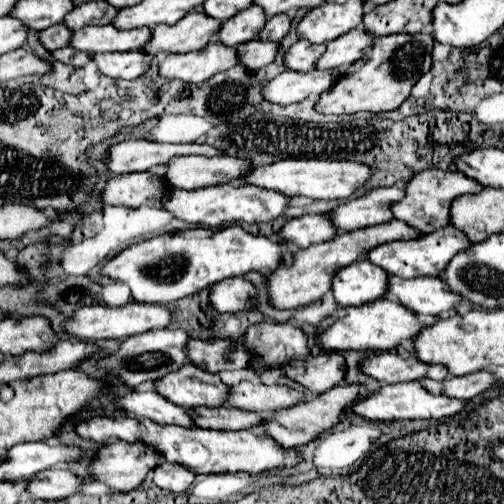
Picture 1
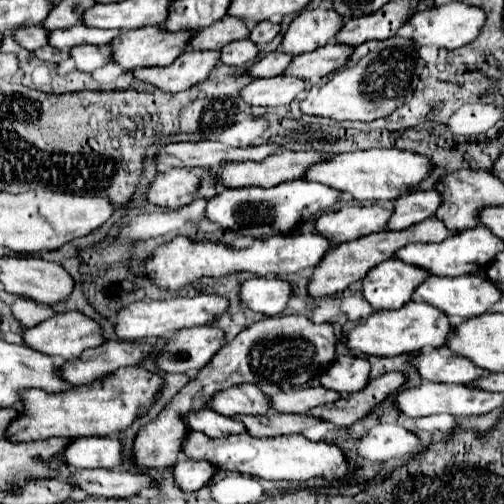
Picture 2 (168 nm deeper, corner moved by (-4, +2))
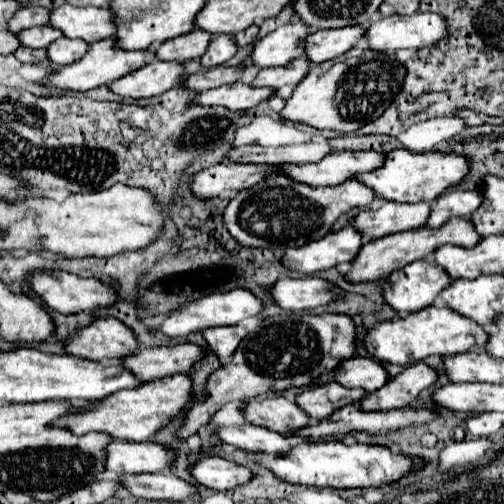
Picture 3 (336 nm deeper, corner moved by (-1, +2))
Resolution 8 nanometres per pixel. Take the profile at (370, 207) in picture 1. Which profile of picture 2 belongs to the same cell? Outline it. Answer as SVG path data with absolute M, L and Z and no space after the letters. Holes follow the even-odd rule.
M438 190L410 192L394 202L394 214L388 222L390 230L404 230L426 218L432 218L442 206L442 196Z

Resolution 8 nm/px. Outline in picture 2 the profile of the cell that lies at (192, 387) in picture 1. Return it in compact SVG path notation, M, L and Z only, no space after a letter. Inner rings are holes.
M254 384L234 386L218 392L210 400L210 408L222 416L262 416L272 412L270 398Z

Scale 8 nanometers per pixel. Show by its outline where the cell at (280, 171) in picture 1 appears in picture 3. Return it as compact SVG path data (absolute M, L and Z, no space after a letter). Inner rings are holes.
M407 148L391 150L385 154L385 162L381 168L375 168L365 174L355 174L353 178L367 188L373 190L375 198L391 200L391 202L433 202L439 194L443 194L451 184L459 182L467 174L467 160L459 154L449 156L433 156L431 152L415 154Z

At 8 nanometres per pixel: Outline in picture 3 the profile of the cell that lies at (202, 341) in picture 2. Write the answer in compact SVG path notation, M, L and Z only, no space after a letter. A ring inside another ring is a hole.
M217 326L217 328L207 328L201 334L207 342L207 350L217 354L221 362L229 362L231 354L239 346L247 330L243 326Z

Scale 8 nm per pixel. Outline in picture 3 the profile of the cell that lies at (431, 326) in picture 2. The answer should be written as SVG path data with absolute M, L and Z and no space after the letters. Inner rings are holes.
M427 306L427 308L411 312L407 316L399 316L395 320L385 320L385 322L375 324L373 328L367 330L363 344L365 344L365 350L373 358L377 358L381 362L407 366L407 364L419 362L431 354L447 356L447 354L455 354L455 350L465 352L471 344L483 346L485 330L481 326L477 326L475 322L451 312L445 306Z

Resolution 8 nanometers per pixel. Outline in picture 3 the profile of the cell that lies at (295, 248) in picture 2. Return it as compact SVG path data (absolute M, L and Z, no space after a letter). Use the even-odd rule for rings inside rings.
M351 226L339 232L329 232L321 240L303 244L301 248L289 248L281 256L283 268L299 274L313 274L319 270L335 268L341 262L351 262L363 244L363 238Z

